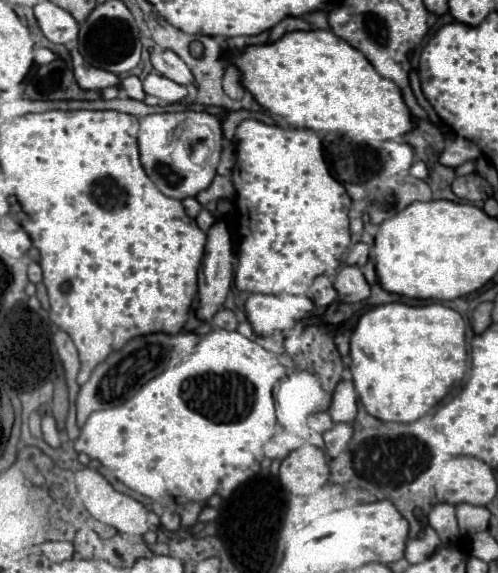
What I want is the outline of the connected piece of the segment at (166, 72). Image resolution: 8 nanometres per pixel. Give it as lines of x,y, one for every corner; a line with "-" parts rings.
152,52
152,64
154,70
166,78
170,78
172,82
180,84
180,86
194,86
196,80
192,76
192,72
188,70
188,66
174,54
174,52

